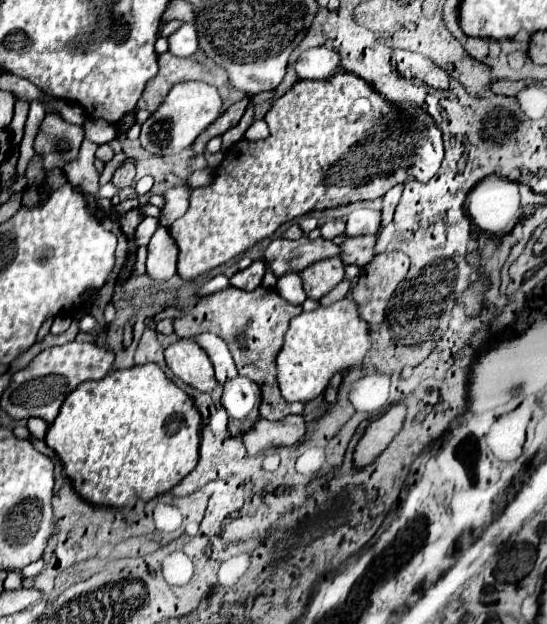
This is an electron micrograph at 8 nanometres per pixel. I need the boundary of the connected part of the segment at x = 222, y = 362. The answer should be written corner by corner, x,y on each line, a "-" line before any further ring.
201,333
193,339
209,355
209,359
215,367
215,377
219,383
225,383
227,379
237,377
237,367
233,363
233,357
231,357
225,341
221,341
221,337
217,337
213,333

